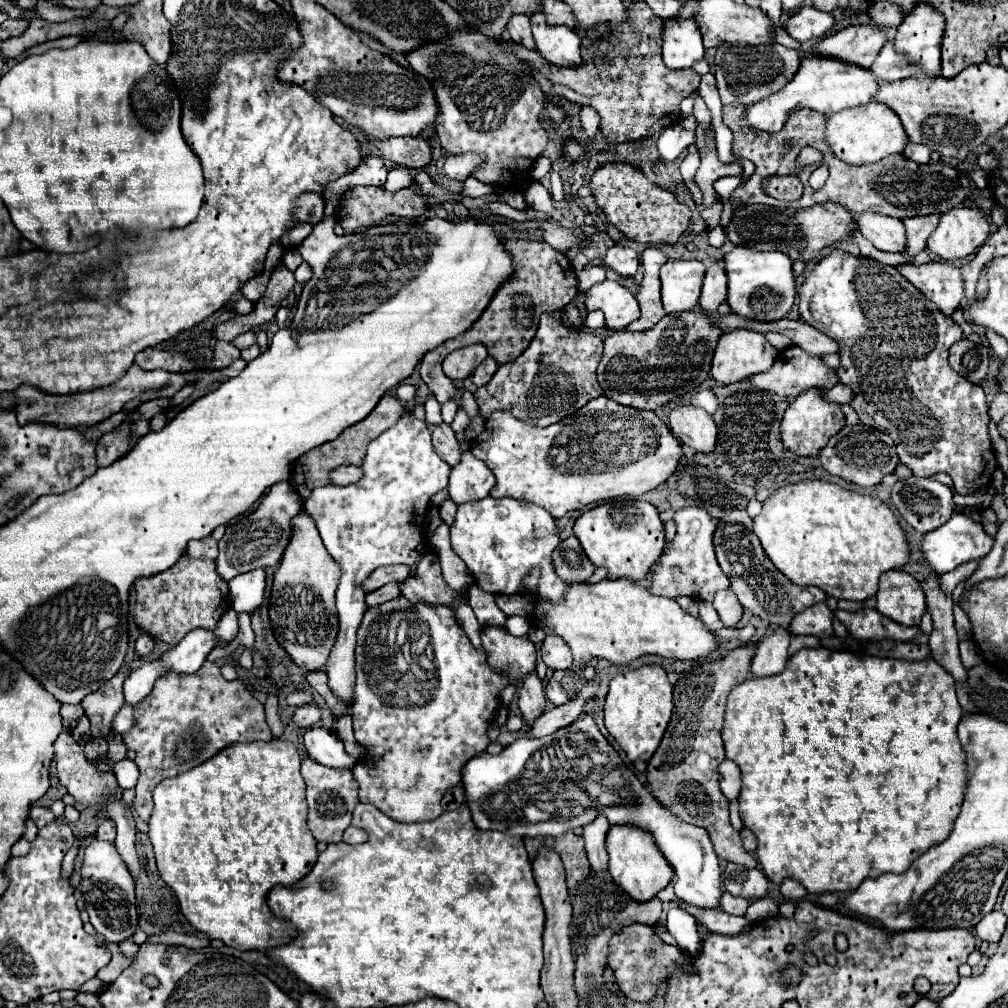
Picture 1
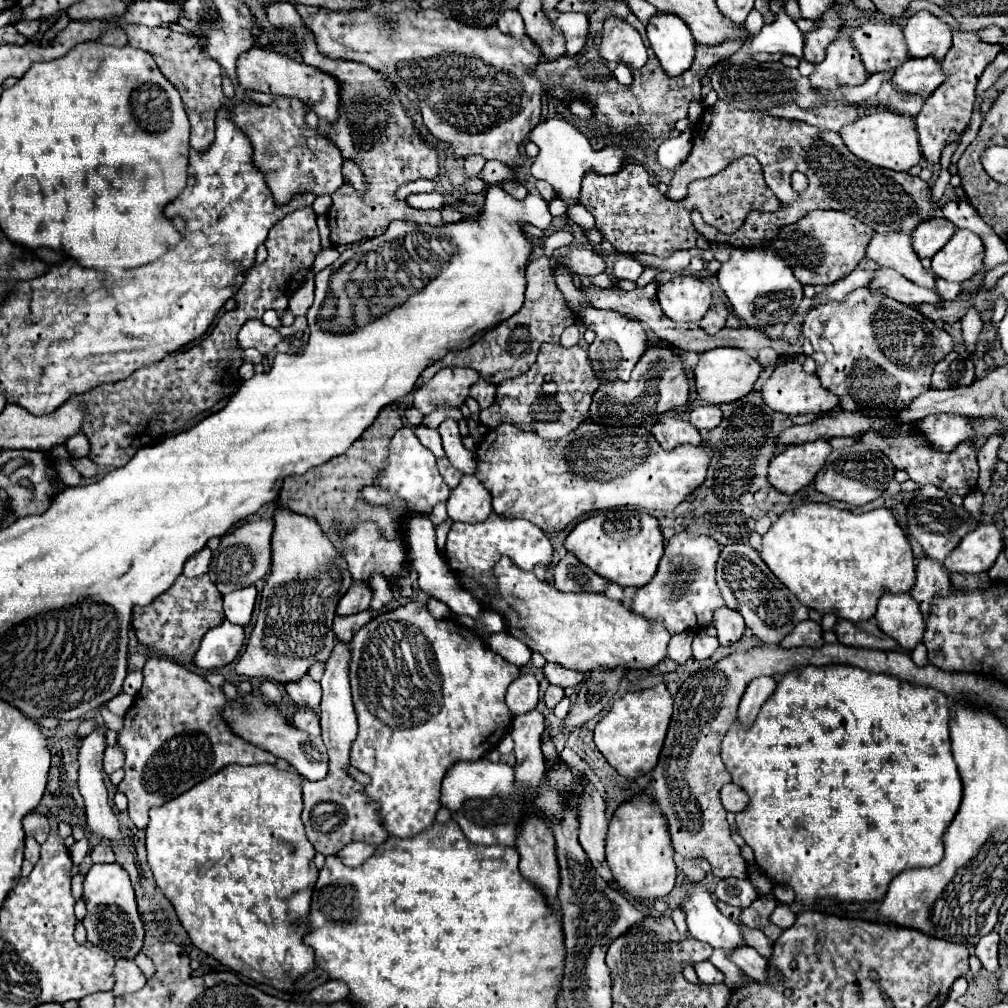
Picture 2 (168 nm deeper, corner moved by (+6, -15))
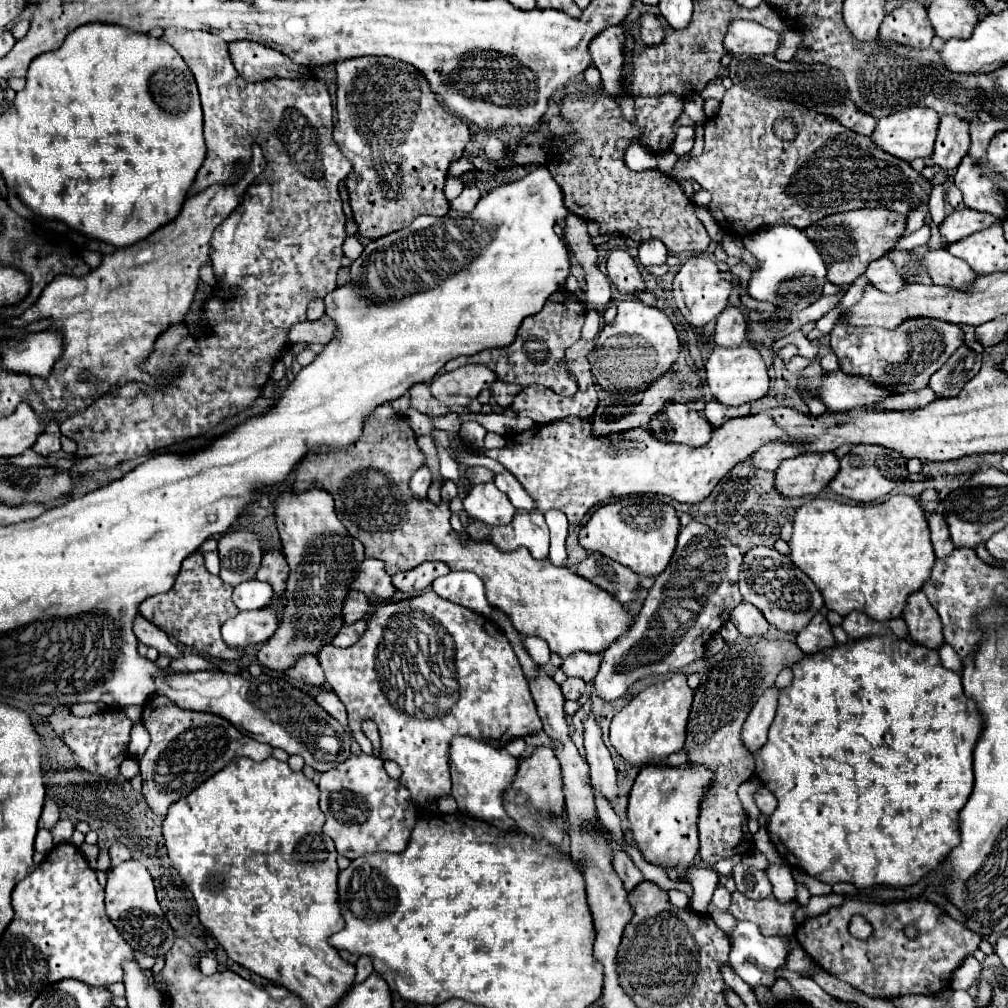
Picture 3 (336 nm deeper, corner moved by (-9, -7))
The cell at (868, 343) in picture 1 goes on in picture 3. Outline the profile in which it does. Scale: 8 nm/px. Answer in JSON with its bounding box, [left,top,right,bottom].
[831,319,963,393]

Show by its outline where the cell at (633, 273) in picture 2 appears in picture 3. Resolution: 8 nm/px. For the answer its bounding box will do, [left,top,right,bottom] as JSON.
[639,239,669,267]

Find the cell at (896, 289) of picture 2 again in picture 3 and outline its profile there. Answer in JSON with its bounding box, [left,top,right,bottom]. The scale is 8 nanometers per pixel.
[865,257,905,293]

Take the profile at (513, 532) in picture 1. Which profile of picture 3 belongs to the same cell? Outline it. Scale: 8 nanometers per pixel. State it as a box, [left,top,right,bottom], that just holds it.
[467,511,549,559]

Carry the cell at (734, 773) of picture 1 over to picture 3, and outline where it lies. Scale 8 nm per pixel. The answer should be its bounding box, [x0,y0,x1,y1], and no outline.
[755,787,777,815]

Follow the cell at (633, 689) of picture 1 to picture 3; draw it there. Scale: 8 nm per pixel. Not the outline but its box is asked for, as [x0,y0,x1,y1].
[609,673,693,763]

